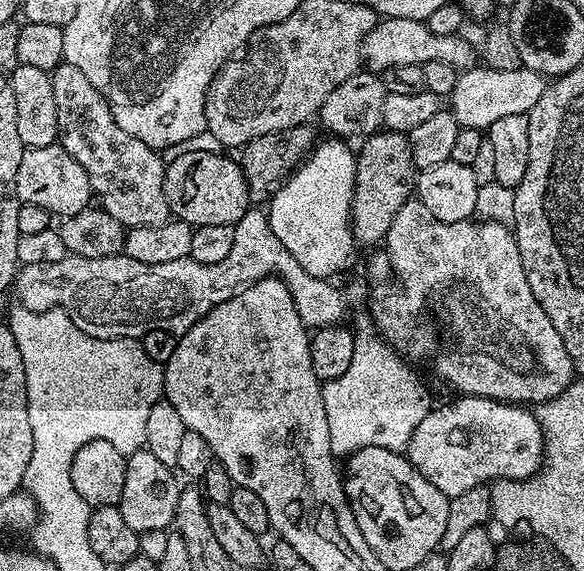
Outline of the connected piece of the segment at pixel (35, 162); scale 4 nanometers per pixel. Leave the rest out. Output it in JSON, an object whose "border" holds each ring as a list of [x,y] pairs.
{"border":[[[58,143],[23,150],[20,169],[16,169],[16,193],[19,203],[41,205],[43,209],[48,209],[51,217],[80,213],[92,203],[88,173],[84,173],[80,161],[76,161]]]}

